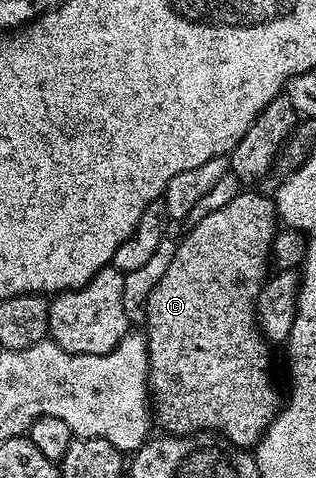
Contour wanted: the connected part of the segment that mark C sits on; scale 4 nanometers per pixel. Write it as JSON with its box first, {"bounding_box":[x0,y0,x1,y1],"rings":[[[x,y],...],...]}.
{"bounding_box":[144,192,280,448],"rings":[[[239,192],[235,198],[228,200],[228,204],[224,204],[224,208],[216,208],[216,212],[208,212],[208,216],[204,216],[204,220],[200,220],[200,224],[190,226],[187,229],[187,234],[180,238],[175,248],[175,256],[172,258],[172,262],[168,265],[168,268],[164,271],[159,282],[151,290],[151,294],[147,296],[145,306],[145,321],[144,321],[144,333],[146,335],[146,347],[148,348],[148,360],[150,361],[150,396],[152,399],[152,418],[156,423],[159,431],[165,432],[167,435],[172,434],[195,434],[198,430],[212,430],[215,434],[221,434],[222,437],[228,438],[232,444],[241,446],[243,448],[257,447],[258,443],[262,441],[262,438],[266,434],[266,429],[270,427],[271,420],[278,415],[280,409],[280,398],[278,402],[278,390],[274,387],[274,382],[270,379],[270,350],[265,338],[262,336],[262,331],[258,328],[258,319],[256,317],[256,307],[258,304],[258,292],[262,288],[262,283],[266,281],[268,277],[268,269],[266,270],[266,262],[268,266],[268,259],[271,257],[274,248],[274,235],[278,233],[280,229],[280,219],[278,217],[278,207],[273,197],[265,198],[262,194],[246,194],[246,192]]]}

